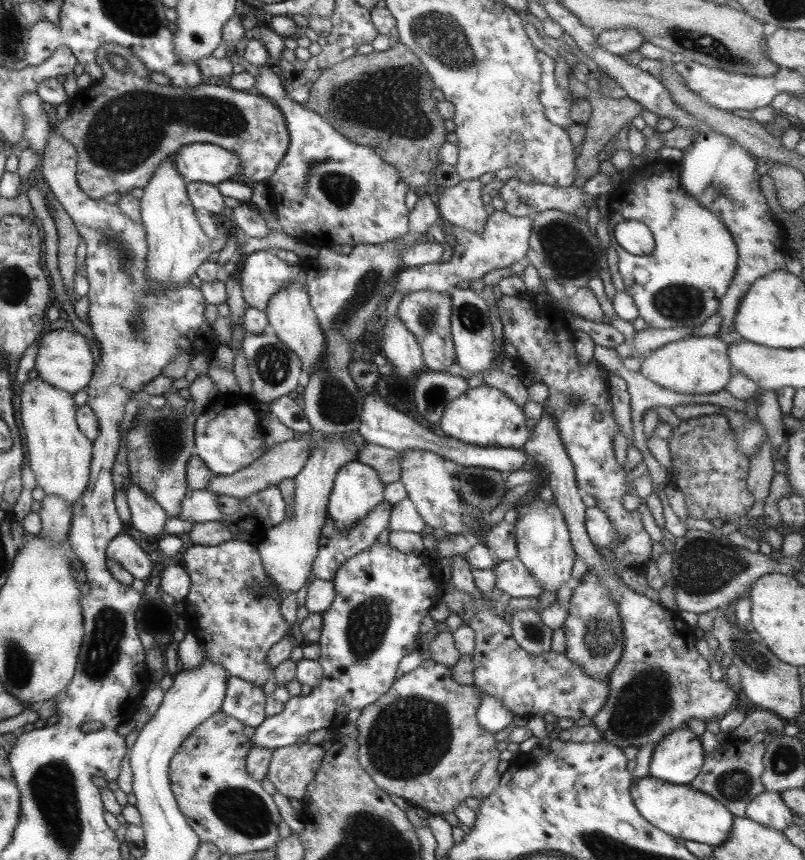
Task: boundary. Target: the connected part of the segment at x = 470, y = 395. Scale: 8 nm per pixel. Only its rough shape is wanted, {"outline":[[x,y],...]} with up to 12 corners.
{"outline":[[468,388],[438,423],[465,444],[521,449],[522,409],[497,388]]}

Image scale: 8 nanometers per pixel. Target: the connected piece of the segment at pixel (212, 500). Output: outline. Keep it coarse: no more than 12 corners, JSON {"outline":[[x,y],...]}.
{"outline":[[189,488],[174,517],[191,523],[220,521],[217,494]]}

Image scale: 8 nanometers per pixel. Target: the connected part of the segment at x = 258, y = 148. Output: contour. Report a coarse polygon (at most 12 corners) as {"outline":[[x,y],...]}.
{"outline":[[99,50],[54,132],[77,187],[145,187],[194,143],[265,182],[290,141],[254,91],[160,85],[133,54]]}

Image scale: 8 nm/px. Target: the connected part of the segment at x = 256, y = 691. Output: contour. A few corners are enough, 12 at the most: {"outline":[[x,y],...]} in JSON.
{"outline":[[225,682],[219,711],[255,729],[266,718],[261,687]]}

